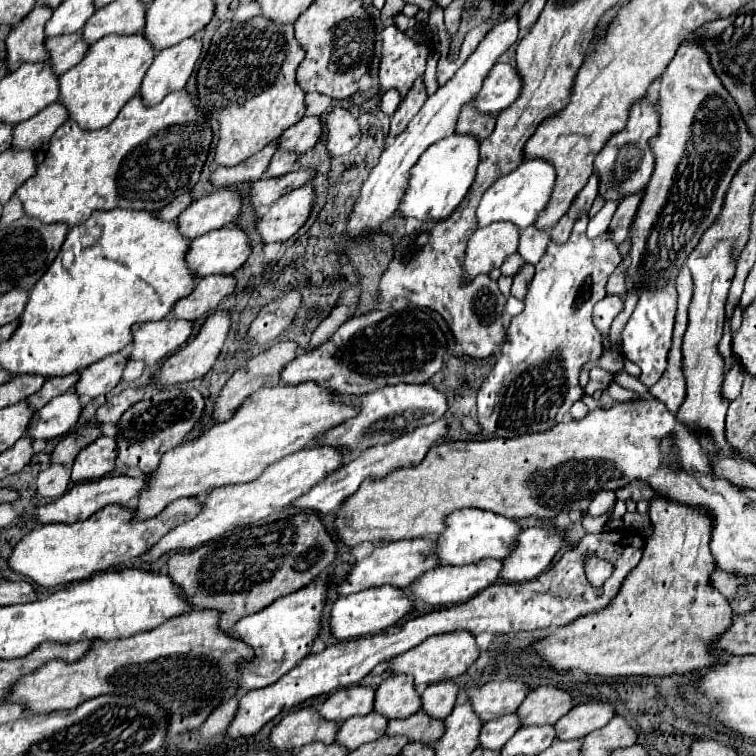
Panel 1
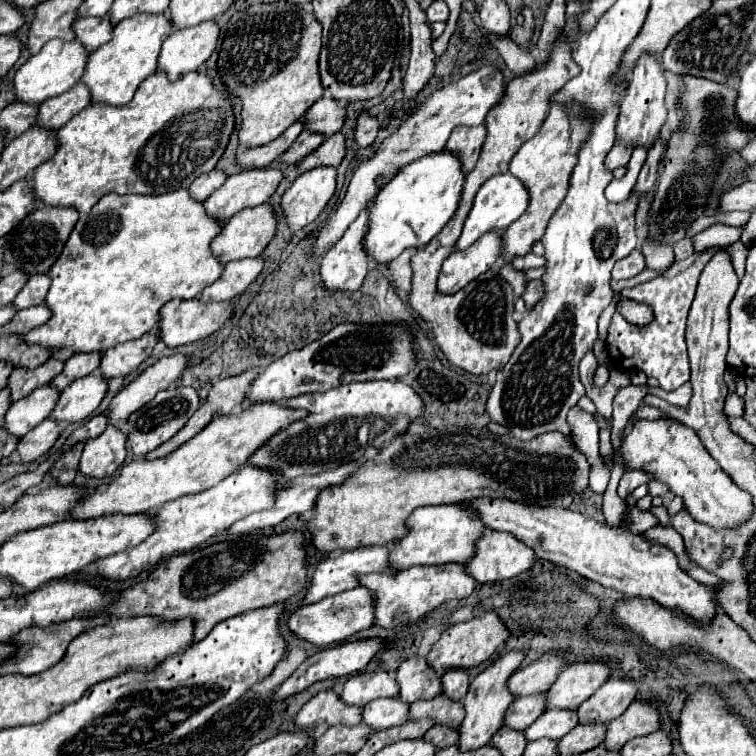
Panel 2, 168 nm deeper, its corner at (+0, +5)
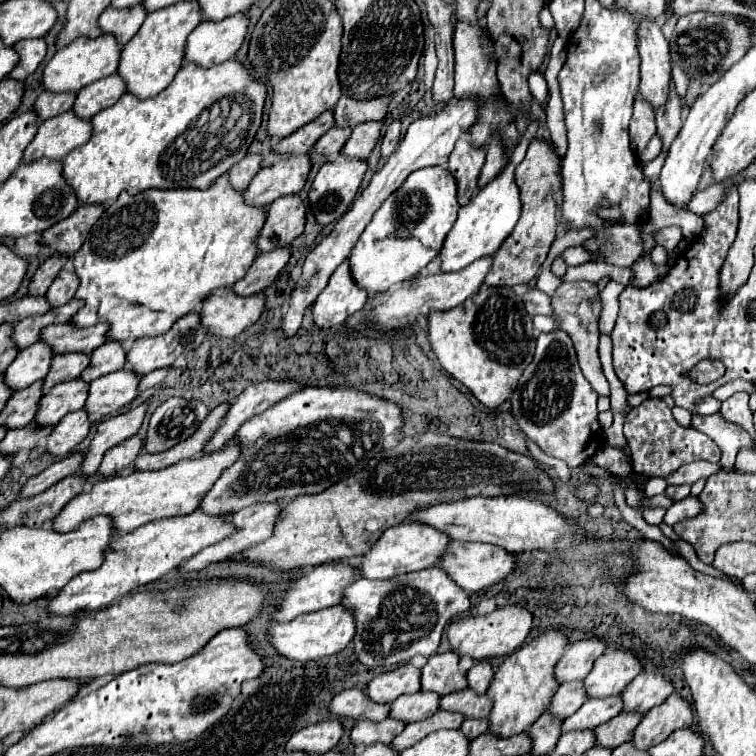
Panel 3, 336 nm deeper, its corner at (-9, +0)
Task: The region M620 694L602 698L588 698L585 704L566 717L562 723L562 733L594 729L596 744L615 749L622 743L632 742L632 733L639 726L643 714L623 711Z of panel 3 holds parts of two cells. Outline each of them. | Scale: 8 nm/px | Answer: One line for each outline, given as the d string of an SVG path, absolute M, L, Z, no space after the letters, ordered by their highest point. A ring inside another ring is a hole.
M620 694L602 698L588 698L585 704L566 717L562 723L562 733L595 729L610 721L623 711L623 698Z
M638 712L618 713L616 717L612 717L610 721L606 721L595 728L596 744L608 749L615 749L622 743L632 742L632 733L639 726L639 722L643 719L643 714Z

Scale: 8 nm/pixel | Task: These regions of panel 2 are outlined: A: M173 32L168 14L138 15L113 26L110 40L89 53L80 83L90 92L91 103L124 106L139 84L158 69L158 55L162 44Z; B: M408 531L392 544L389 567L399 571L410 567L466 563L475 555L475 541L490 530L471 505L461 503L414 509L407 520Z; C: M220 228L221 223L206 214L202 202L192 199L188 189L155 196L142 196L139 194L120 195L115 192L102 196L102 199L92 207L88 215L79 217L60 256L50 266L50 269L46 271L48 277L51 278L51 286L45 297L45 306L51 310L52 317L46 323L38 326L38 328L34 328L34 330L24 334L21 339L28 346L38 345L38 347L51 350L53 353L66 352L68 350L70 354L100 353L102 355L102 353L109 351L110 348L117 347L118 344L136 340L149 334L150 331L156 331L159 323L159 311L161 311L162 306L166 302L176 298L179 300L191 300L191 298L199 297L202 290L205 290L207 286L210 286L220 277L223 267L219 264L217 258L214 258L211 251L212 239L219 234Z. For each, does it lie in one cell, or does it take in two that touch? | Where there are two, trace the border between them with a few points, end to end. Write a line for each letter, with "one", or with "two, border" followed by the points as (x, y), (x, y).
A: one
B: one
C: one

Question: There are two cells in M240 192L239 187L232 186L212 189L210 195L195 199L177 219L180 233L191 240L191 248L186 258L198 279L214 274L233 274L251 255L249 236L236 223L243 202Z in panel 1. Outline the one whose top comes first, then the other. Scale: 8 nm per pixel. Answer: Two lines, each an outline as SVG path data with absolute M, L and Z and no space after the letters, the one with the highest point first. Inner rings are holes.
M239 187L212 189L210 195L195 199L178 217L179 230L190 240L237 221L242 207Z
M236 222L209 231L191 240L187 263L198 279L214 274L233 274L251 255L252 245L248 237Z

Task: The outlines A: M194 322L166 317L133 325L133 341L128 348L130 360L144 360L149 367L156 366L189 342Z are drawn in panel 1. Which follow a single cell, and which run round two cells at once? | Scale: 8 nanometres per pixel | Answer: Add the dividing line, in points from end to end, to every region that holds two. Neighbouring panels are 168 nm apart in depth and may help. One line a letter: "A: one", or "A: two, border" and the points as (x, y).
A: one

